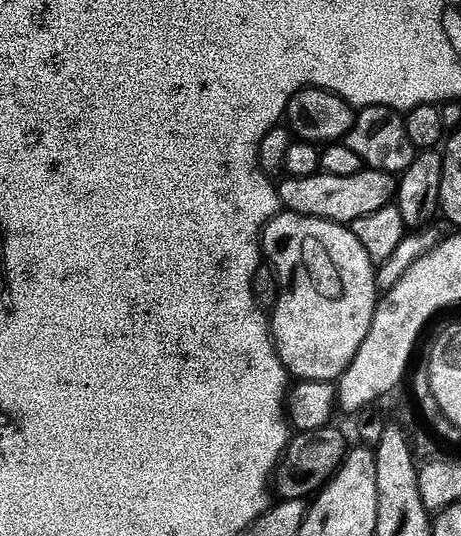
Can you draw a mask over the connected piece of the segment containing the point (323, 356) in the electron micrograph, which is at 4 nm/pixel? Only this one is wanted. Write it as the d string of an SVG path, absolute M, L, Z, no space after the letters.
M289 211L279 212L263 228L262 251L278 280L279 301L272 312L272 332L274 346L287 373L299 382L337 382L352 359L356 359L356 351L360 351L360 343L364 343L378 309L380 288L376 262L364 251L353 228Z

